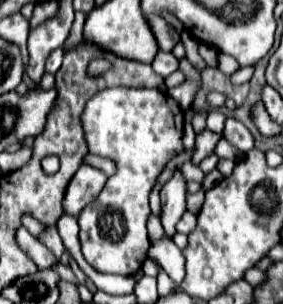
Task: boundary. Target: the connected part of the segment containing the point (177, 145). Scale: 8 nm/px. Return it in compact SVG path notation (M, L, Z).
M113 86L113 88L105 88L105 90L97 92L93 98L87 100L85 110L83 110L83 114L81 114L81 124L83 124L83 132L85 132L85 140L87 140L89 152L91 152L91 154L97 154L97 156L103 156L103 158L109 158L109 160L113 160L115 166L117 166L117 172L107 180L103 192L95 198L95 202L91 202L91 206L85 206L83 212L81 212L79 218L77 218L77 220L79 220L79 228L81 228L81 232L79 232L81 252L83 252L85 260L87 260L97 272L103 272L103 274L123 274L123 276L127 276L127 274L139 272L141 266L143 266L143 262L147 260L147 250L149 250L149 246L151 246L149 236L147 236L147 218L149 218L149 214L151 214L151 212L149 212L149 194L151 194L151 190L155 188L157 178L159 178L161 172L165 170L165 164L167 164L169 160L177 158L177 155L183 152L183 122L185 122L185 116L183 116L181 106L179 106L169 94L165 94L165 92L157 90L157 88L127 88L127 86Z

